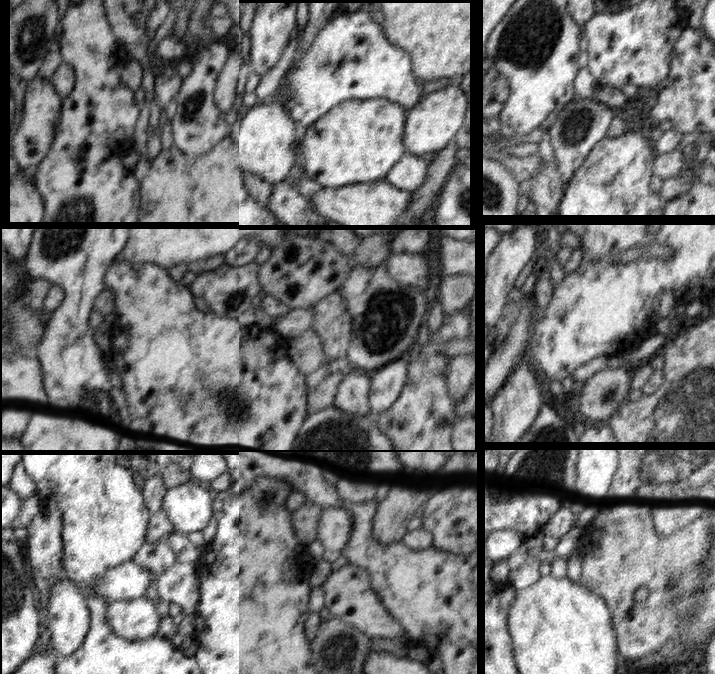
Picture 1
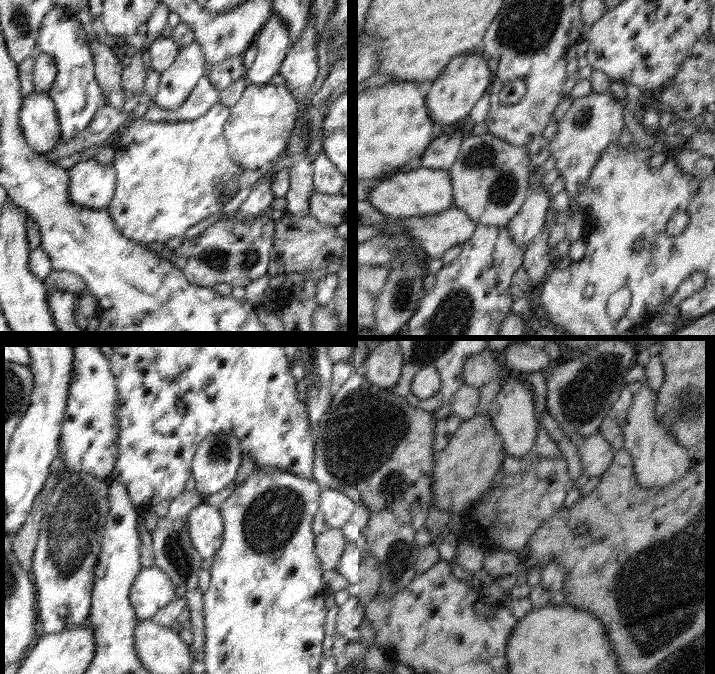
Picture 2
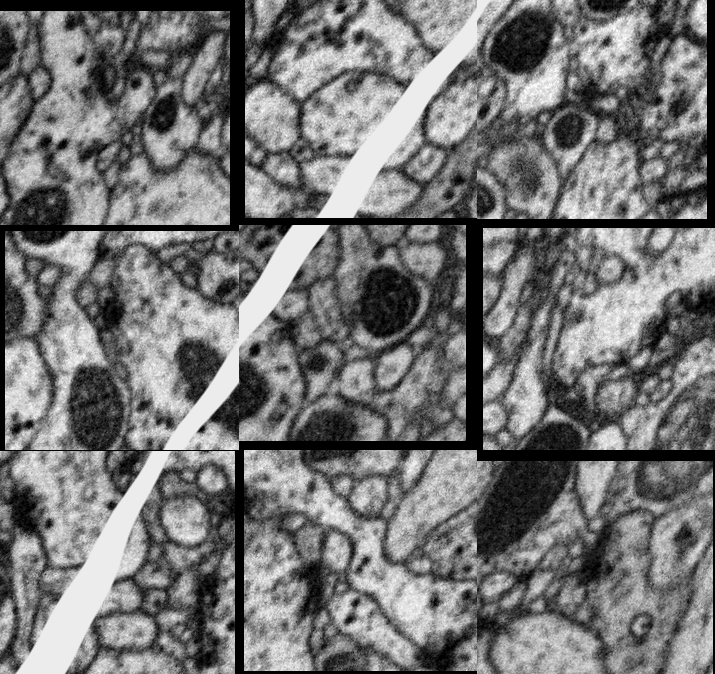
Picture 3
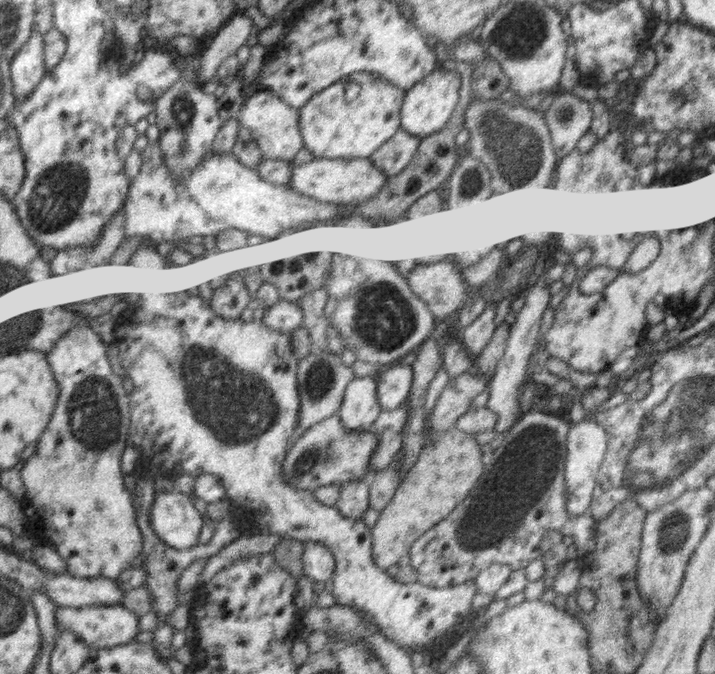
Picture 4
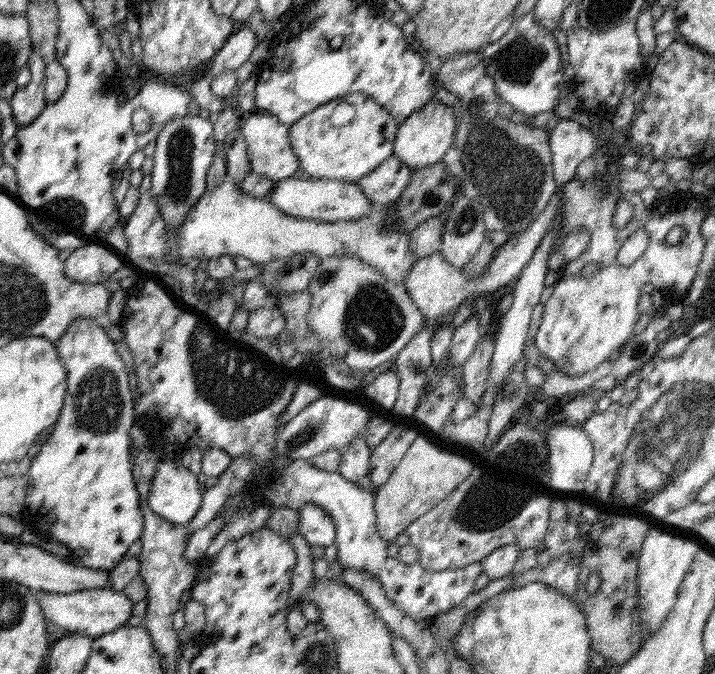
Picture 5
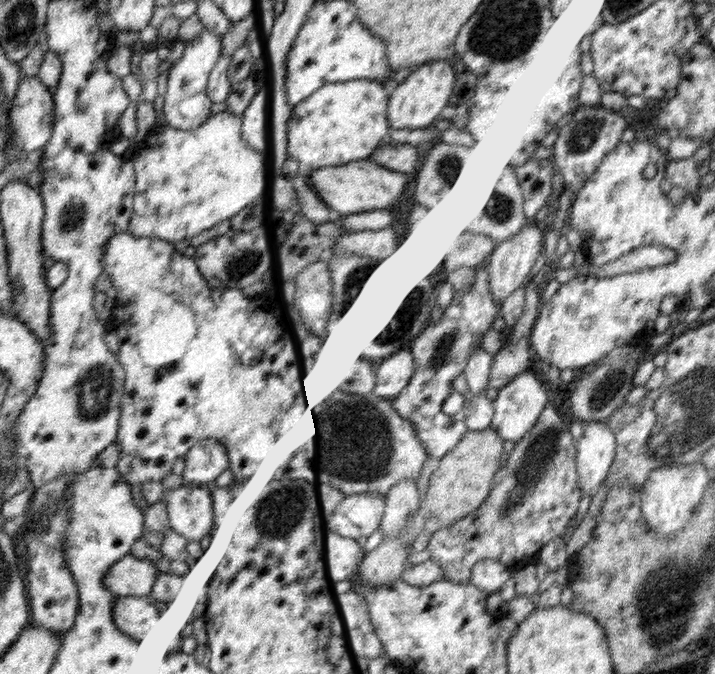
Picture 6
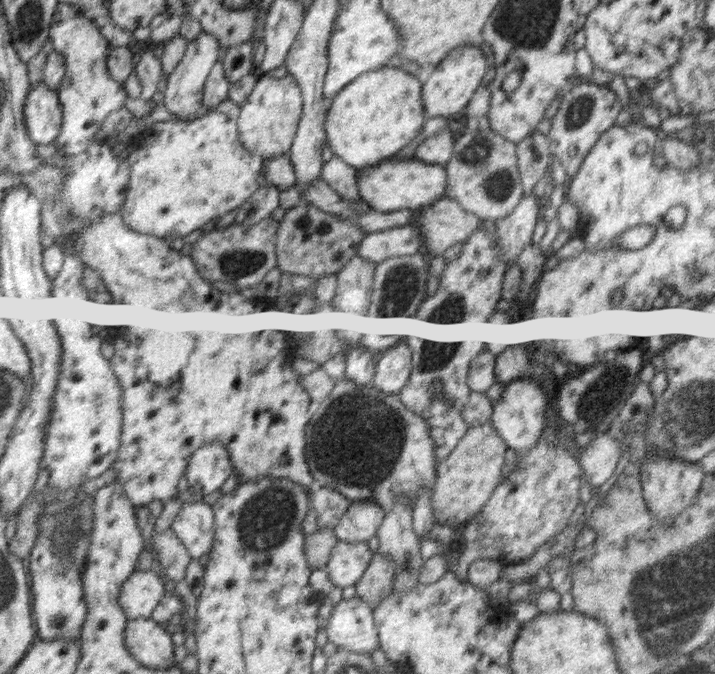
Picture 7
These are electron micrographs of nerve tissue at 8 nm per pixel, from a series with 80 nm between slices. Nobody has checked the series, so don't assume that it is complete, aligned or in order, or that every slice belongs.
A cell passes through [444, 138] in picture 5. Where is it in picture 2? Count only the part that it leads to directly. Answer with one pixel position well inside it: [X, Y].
[467, 78]

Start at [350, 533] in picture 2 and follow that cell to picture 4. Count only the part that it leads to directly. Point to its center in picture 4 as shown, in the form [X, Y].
[353, 502]

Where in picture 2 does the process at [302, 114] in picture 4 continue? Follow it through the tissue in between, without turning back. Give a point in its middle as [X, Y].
[385, 128]

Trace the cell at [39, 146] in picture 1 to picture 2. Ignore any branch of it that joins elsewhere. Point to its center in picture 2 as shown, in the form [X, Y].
[39, 120]

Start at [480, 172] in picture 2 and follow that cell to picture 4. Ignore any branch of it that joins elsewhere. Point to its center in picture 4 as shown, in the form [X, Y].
[470, 189]

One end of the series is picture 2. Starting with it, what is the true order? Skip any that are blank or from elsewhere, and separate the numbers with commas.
2, 7, 6, 1, 3, 4, 5

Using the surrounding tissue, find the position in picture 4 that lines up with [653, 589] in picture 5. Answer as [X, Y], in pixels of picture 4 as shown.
[647, 610]

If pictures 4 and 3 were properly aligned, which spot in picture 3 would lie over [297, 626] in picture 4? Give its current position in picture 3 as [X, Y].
[308, 610]

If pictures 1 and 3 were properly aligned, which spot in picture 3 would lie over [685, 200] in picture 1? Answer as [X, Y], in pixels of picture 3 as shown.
[681, 201]

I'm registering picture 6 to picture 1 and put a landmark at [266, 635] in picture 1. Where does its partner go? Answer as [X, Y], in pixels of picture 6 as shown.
[275, 650]

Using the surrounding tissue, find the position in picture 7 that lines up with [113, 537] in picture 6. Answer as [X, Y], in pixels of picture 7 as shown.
[118, 557]

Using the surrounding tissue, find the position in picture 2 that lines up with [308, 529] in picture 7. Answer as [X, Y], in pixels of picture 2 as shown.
[313, 528]

